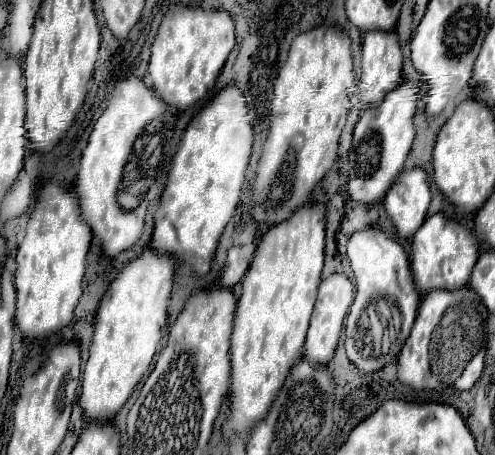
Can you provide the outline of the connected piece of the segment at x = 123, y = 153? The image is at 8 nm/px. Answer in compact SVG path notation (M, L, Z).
M131 75L115 85L107 99L107 107L97 119L89 143L83 149L79 175L77 175L77 195L83 211L85 223L91 225L93 235L101 241L103 251L109 257L117 257L121 251L129 249L143 233L145 219L137 219L139 211L123 211L117 203L117 189L123 177L123 169L133 151L135 139L141 135L145 125L161 117L167 111L167 105L149 89L139 77Z

